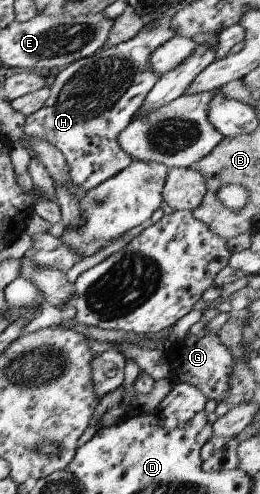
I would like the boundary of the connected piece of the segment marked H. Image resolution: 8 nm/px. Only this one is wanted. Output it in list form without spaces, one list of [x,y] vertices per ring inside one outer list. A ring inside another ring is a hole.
[[[170,21],[154,22],[152,26],[142,26],[142,30],[134,38],[130,38],[118,46],[112,46],[112,48],[103,46],[94,55],[66,65],[53,80],[49,81],[49,96],[42,107],[26,117],[23,135],[46,140],[46,144],[52,144],[56,150],[60,151],[63,154],[72,184],[84,188],[84,191],[96,188],[104,180],[121,172],[134,160],[130,159],[130,156],[118,146],[118,132],[122,132],[122,128],[126,128],[126,124],[129,124],[134,112],[140,108],[144,96],[154,86],[154,82],[159,80],[148,64],[150,54],[160,44],[173,37],[174,32],[170,30]]]

